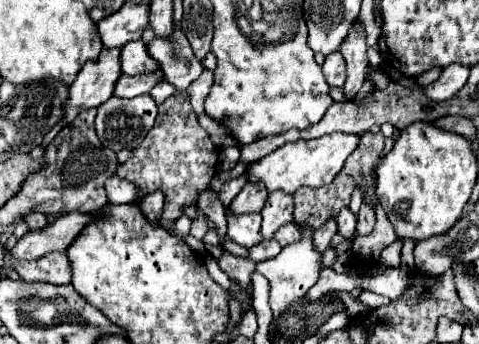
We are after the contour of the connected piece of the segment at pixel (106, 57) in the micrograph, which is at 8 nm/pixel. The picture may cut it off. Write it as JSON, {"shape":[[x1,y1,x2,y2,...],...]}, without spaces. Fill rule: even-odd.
{"shape":[[120,47,104,49,96,61,88,61,80,69,76,81,70,85,66,117,62,119,62,123,68,125,80,111,106,103,112,97,120,73]]}

